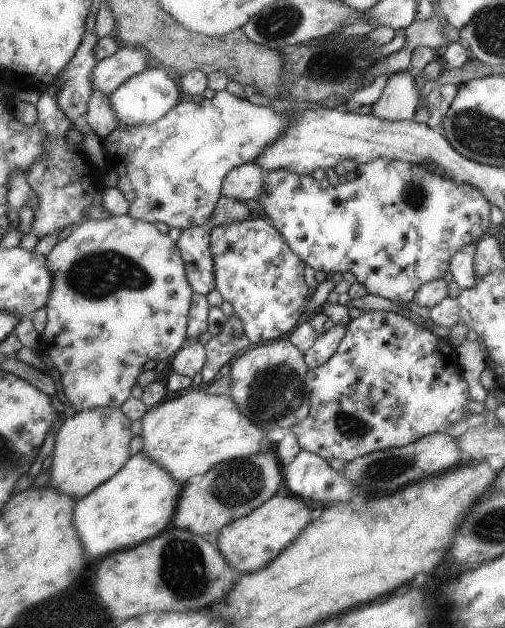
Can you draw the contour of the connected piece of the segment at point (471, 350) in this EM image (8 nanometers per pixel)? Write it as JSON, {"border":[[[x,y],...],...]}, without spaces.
{"border":[[[477,339],[473,343],[462,341],[457,346],[457,353],[462,354],[459,357],[459,363],[461,363],[463,379],[469,383],[471,397],[475,401],[485,401],[488,390],[486,387],[483,387],[481,377],[487,368],[488,349]]]}

